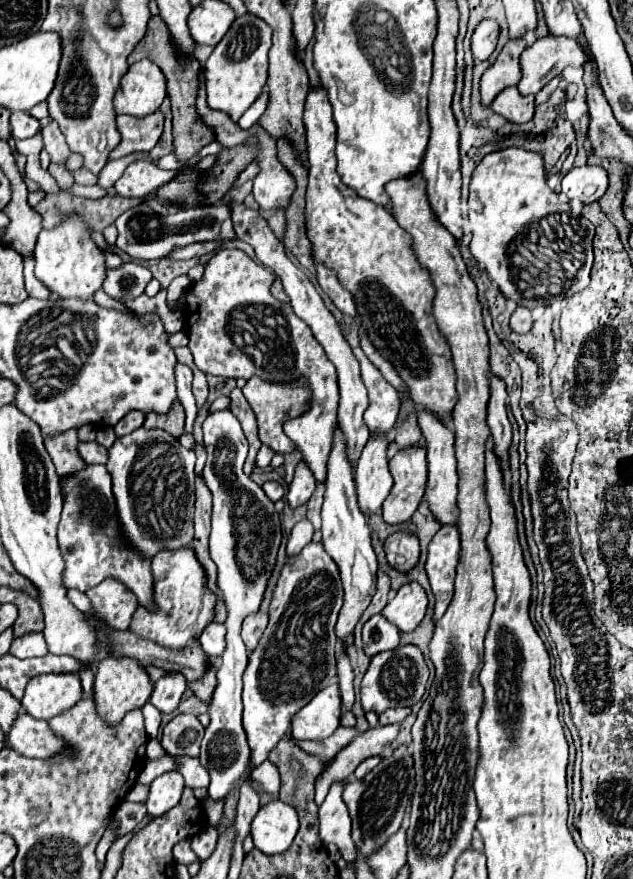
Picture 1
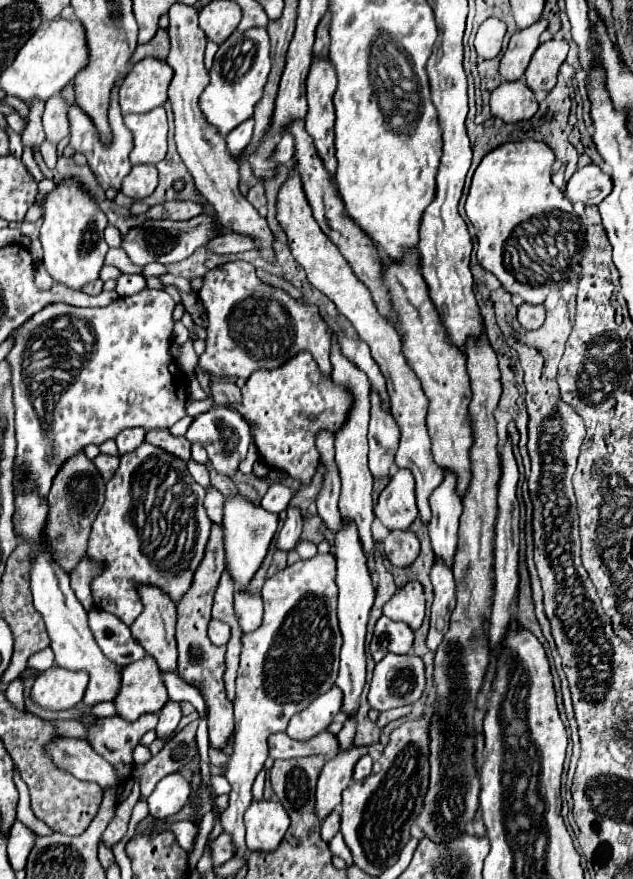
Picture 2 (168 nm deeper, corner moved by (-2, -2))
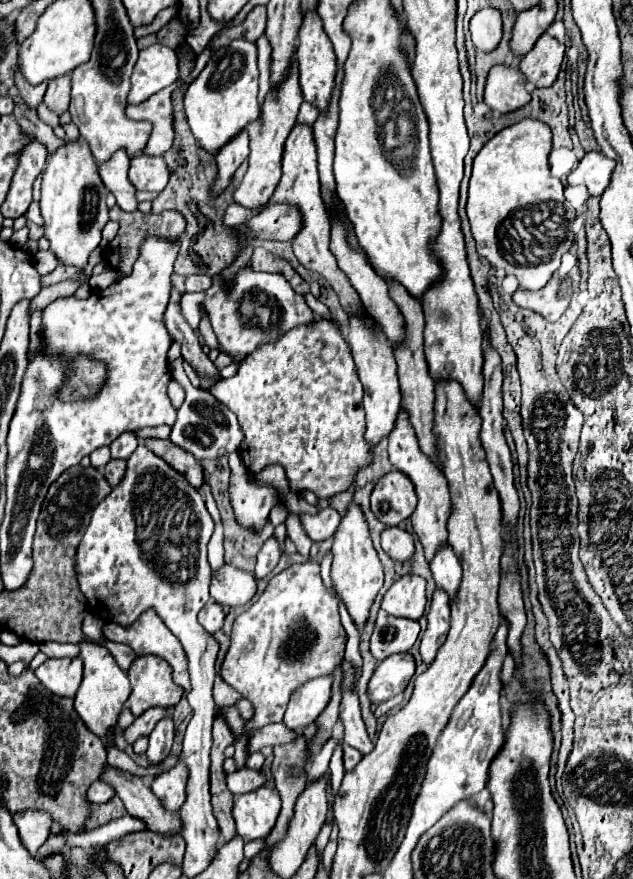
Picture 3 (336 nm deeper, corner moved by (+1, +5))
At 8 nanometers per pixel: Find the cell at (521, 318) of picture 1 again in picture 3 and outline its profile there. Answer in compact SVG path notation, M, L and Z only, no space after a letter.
M554 274L544 288L536 292L518 288L512 298L518 306L534 310L540 316L548 318L550 322L556 322L564 314L564 310L570 306L570 296L572 296L572 280L560 278L558 274Z

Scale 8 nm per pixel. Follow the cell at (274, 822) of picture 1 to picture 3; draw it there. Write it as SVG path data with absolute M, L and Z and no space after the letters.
M256 788L248 794L234 798L232 818L236 822L236 832L244 842L266 838L278 818L280 796L276 788Z

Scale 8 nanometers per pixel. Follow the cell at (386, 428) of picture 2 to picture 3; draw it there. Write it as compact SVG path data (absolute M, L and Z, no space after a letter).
M350 316L350 332L348 332L348 344L352 348L352 356L358 368L360 382L364 386L364 410L366 410L366 440L374 446L382 440L382 436L388 436L394 428L396 414L400 410L400 390L398 390L398 376L396 376L396 360L392 352L392 342L376 332L370 330L366 324L366 316Z

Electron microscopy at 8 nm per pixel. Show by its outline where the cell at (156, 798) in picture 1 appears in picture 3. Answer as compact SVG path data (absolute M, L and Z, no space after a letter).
M178 760L174 768L154 778L152 792L156 794L156 798L160 798L160 802L164 802L164 808L178 812L186 800L186 784L188 784L188 768L182 760Z

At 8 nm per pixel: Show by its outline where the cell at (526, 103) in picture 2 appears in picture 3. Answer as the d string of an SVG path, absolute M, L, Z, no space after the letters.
M492 66L488 80L486 80L486 90L484 90L484 102L502 114L512 112L522 108L524 104L530 102L530 94L526 92L524 78L520 72L512 66Z

